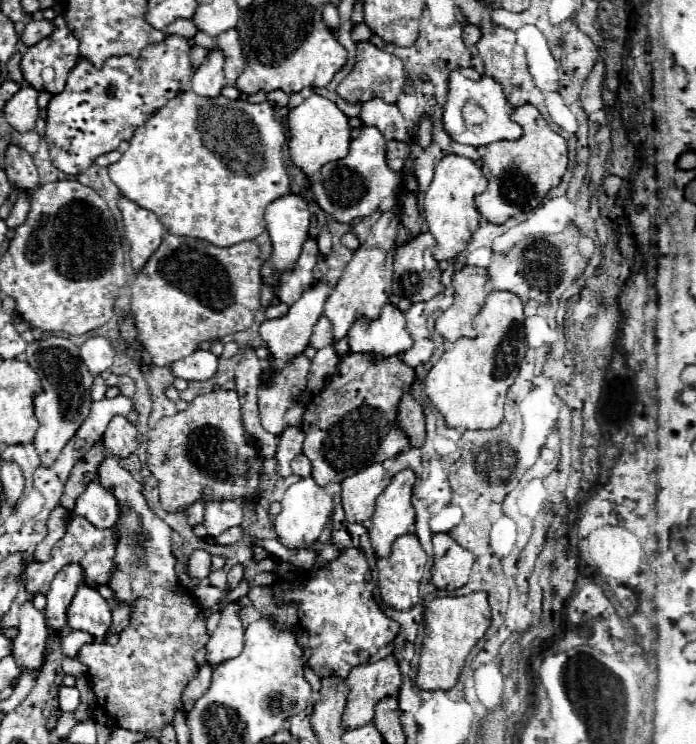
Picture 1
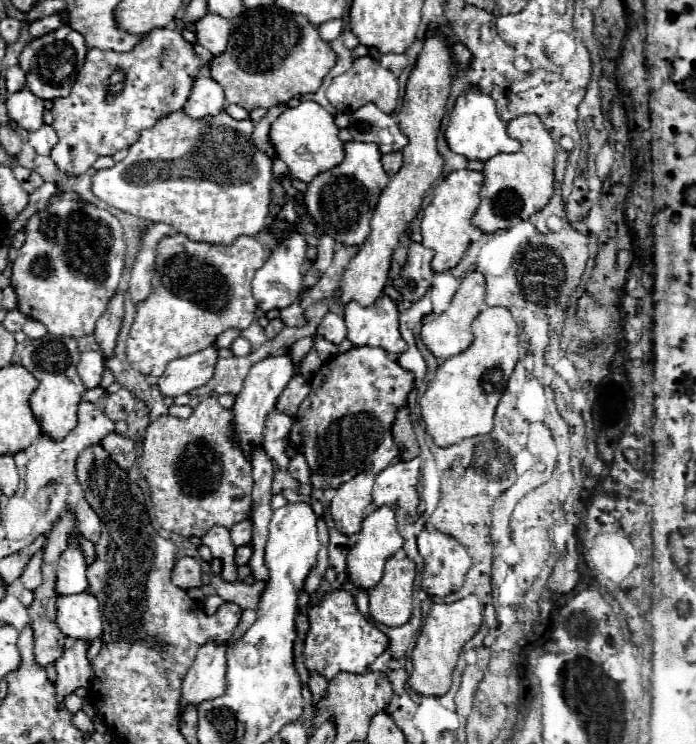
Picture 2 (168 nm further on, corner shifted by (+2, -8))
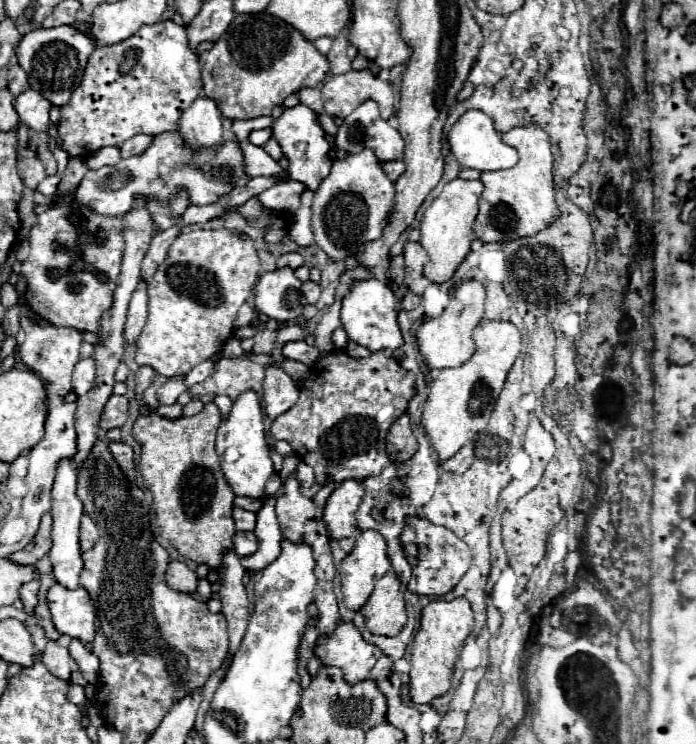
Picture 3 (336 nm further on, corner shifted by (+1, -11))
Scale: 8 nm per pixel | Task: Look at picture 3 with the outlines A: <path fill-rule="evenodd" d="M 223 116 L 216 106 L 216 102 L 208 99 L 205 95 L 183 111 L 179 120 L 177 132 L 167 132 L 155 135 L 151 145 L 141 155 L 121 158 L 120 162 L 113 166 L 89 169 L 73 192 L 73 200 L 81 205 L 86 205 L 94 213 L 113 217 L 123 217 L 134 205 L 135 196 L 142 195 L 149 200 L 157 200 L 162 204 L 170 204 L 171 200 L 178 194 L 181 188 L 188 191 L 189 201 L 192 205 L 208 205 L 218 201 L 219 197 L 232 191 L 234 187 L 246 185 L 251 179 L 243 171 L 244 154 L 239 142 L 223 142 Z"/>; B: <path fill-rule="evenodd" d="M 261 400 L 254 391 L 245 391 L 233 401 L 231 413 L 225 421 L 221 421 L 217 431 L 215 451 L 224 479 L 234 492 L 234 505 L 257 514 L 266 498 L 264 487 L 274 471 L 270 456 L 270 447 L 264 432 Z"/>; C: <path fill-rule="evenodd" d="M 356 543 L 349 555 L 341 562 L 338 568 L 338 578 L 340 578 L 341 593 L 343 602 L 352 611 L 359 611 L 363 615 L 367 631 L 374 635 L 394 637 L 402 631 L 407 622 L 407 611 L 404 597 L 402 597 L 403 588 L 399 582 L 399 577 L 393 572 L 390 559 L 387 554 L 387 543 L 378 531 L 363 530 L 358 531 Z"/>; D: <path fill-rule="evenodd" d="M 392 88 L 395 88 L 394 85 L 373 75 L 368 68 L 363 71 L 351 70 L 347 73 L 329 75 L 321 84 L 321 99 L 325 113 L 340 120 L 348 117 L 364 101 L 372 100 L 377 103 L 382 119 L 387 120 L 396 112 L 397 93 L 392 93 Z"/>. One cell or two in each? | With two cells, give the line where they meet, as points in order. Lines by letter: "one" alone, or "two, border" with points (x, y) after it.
A: two, border (178, 131), (182, 143), (195, 152), (203, 148), (211, 149), (223, 143)
B: two, border (235, 496), (238, 494), (262, 500)
C: two, border (391, 570), (386, 572), (375, 583), (359, 610)
D: one

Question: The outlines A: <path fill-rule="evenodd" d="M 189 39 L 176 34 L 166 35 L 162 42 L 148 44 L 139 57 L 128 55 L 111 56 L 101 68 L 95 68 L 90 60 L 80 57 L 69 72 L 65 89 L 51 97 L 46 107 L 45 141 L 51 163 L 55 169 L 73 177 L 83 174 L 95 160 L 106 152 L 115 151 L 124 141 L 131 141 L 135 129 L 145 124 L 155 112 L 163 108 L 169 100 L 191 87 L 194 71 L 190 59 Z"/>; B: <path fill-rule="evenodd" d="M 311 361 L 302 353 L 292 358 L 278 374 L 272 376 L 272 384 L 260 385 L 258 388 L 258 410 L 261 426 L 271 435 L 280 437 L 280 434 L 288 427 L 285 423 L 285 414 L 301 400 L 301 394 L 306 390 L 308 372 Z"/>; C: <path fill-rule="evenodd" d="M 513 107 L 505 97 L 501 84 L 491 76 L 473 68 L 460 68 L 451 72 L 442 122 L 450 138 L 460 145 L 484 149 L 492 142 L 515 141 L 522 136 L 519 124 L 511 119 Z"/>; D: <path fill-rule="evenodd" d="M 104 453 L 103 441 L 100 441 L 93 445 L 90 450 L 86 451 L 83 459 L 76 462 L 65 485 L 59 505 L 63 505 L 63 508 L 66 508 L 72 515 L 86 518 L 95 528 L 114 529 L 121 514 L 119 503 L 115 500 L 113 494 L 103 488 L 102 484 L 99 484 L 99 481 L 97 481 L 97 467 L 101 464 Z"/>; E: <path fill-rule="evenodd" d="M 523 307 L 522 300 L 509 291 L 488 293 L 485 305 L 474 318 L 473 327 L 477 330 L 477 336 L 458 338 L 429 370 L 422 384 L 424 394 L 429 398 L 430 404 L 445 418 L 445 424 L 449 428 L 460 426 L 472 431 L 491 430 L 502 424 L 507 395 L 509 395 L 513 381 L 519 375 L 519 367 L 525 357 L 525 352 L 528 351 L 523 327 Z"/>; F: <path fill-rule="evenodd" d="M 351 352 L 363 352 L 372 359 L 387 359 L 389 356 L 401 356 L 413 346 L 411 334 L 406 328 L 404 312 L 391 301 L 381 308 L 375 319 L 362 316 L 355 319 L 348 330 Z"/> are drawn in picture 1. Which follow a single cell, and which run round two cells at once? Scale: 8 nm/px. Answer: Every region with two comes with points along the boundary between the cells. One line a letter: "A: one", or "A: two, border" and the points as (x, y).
A: one
B: one
C: one
D: two, border (96, 480), (92, 481), (75, 500), (74, 514)
E: one
F: one

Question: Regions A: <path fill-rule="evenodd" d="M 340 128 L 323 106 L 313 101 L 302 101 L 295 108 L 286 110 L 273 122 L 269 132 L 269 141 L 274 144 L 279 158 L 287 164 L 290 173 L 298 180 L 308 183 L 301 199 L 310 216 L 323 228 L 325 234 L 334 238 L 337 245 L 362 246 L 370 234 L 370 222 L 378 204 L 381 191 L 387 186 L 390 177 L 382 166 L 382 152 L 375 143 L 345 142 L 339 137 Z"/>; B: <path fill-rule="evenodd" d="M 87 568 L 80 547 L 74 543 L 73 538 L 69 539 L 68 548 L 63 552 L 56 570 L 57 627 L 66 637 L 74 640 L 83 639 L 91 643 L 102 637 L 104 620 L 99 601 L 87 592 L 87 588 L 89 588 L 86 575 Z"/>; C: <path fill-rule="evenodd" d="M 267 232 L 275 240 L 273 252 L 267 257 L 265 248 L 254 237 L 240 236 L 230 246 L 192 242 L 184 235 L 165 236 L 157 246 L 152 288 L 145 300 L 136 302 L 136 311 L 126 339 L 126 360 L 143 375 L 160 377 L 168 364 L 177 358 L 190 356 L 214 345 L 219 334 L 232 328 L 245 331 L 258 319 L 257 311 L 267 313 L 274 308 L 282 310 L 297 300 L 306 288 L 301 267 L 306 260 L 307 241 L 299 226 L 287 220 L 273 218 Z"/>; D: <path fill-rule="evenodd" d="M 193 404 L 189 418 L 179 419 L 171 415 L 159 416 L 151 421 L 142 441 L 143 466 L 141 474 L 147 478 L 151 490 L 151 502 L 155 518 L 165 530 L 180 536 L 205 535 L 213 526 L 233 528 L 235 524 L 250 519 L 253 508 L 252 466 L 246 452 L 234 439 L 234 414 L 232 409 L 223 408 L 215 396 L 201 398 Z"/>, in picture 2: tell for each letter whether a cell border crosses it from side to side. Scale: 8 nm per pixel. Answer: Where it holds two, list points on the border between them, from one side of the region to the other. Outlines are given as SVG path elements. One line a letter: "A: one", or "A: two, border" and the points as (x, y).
A: two, border (344, 143), (344, 157), (342, 160), (333, 167), (318, 173), (308, 183)
B: two, border (86, 591), (72, 593), (58, 596)
C: two, border (267, 257), (254, 272), (251, 281), (251, 293), (259, 309)
D: one

